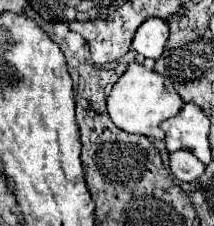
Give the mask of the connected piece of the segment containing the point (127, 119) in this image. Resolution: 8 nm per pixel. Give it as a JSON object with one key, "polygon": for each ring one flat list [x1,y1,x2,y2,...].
{"polygon":[[128,63,128,69,114,83,114,87,108,95,108,113,110,113,110,119,114,121,114,125,128,133,146,135,152,139,164,139,164,131,162,131,160,123,164,119,178,115,182,107,184,107,184,103,182,103,178,91,174,89,174,85,164,75,150,71,140,63]]}

